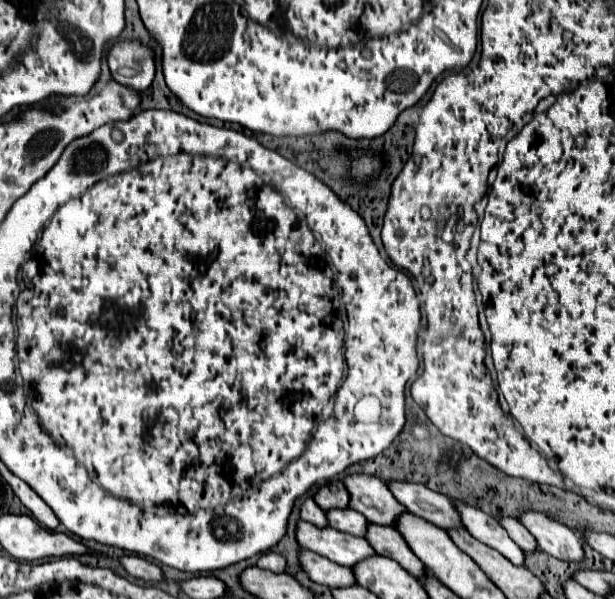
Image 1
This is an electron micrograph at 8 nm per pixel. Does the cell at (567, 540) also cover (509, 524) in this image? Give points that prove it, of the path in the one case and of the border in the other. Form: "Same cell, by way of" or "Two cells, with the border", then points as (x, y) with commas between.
Two cells, with the border (518, 519), (522, 526), (534, 536), (539, 549)

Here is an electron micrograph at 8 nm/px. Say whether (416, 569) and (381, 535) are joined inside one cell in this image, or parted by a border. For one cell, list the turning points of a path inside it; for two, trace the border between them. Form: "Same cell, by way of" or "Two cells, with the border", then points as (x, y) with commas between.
Same cell, by way of (398, 551)

